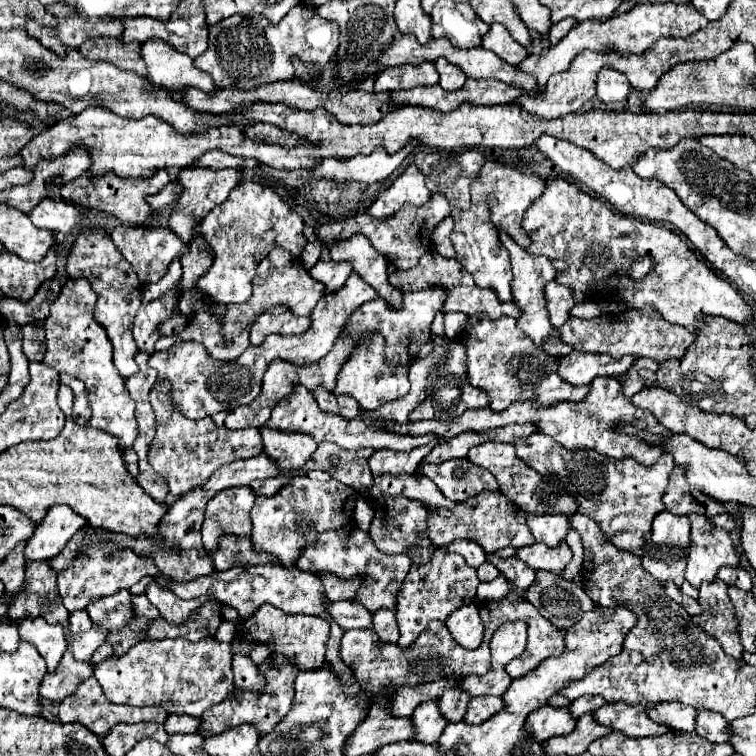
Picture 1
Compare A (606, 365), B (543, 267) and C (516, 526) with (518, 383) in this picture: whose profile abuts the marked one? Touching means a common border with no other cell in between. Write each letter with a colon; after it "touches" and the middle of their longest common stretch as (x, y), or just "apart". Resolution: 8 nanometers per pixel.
A: touches (565, 379)
B: touches (527, 335)
C: apart

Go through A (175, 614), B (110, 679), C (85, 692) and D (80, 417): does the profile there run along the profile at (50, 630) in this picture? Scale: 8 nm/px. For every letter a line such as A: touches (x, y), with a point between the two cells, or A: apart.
A: apart
B: apart
C: apart
D: apart

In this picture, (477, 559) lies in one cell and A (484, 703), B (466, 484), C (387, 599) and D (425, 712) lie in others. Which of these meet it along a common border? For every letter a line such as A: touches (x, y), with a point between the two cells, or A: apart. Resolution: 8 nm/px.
A: apart
B: apart
C: apart
D: apart

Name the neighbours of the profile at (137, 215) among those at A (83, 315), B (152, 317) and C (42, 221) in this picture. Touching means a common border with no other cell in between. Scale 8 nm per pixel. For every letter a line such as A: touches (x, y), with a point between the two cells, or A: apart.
A: apart
B: apart
C: touches (67, 201)

